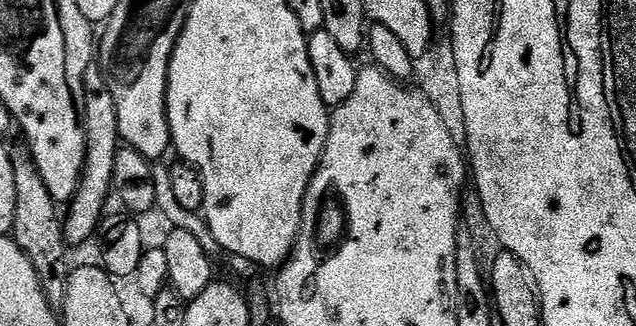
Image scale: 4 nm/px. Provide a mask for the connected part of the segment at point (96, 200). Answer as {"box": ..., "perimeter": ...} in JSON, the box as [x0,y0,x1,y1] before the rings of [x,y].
{"box":[62,64,122,248],"perimeter":[[[93,64],[88,67],[84,77],[84,95],[86,96],[86,108],[84,109],[86,160],[76,194],[71,202],[67,203],[66,213],[62,218],[64,240],[72,248],[90,241],[91,238],[93,241],[94,235],[99,231],[101,221],[106,214],[104,205],[108,202],[108,194],[110,198],[113,193],[114,160],[122,145],[118,128],[118,108],[114,108],[114,96],[110,96],[108,85],[104,83],[104,74],[99,65]]]}

